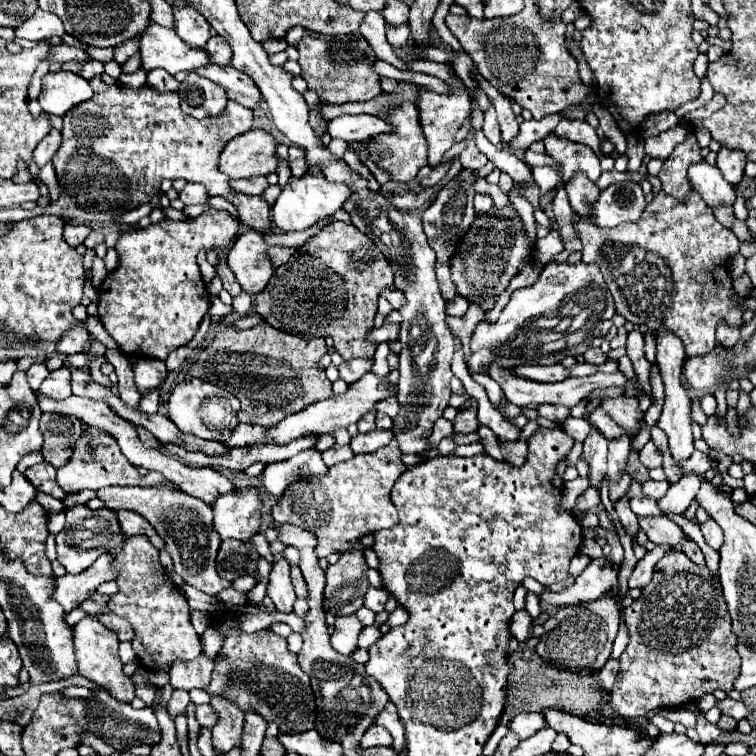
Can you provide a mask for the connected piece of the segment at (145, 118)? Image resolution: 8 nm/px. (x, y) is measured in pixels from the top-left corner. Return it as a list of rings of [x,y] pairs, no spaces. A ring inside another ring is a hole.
[[[100,76],[92,78],[90,86],[94,88],[94,96],[66,112],[62,128],[62,146],[58,148],[52,160],[58,182],[62,186],[60,200],[48,204],[46,208],[36,208],[34,212],[68,216],[78,222],[100,222],[108,218],[108,212],[114,218],[126,210],[150,202],[158,194],[162,180],[184,178],[186,182],[204,184],[210,196],[224,196],[226,200],[230,200],[240,212],[240,222],[244,222],[246,226],[258,232],[270,232],[270,206],[266,204],[266,200],[260,196],[246,196],[230,190],[228,176],[218,172],[218,154],[222,152],[222,148],[232,138],[252,128],[252,110],[244,108],[234,100],[228,100],[228,106],[220,116],[194,120],[192,116],[180,110],[176,92],[156,92],[150,86],[144,86],[140,90],[124,88],[118,84],[108,86],[100,80]]]

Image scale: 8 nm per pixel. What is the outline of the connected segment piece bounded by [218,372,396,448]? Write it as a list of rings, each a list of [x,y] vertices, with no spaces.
[[[368,372],[358,382],[348,386],[348,390],[344,394],[332,396],[332,398],[316,402],[316,404],[310,404],[302,412],[286,416],[284,420],[280,420],[272,428],[264,428],[264,426],[256,426],[256,424],[238,424],[232,430],[232,436],[228,440],[218,440],[218,442],[224,444],[226,448],[240,448],[240,446],[252,446],[252,444],[284,446],[284,444],[288,444],[288,442],[292,442],[292,440],[296,440],[300,436],[306,436],[306,434],[316,434],[316,436],[332,434],[336,428],[348,428],[350,424],[356,424],[362,414],[366,414],[366,412],[376,408],[378,400],[388,398],[388,396],[396,396],[396,390],[394,388],[384,390],[384,384],[386,384],[386,378],[380,378],[380,376],[374,376],[374,374]]]

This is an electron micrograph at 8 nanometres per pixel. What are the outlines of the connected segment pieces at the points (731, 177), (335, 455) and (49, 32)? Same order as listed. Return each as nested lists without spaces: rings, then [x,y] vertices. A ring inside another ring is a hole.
[[[722,148],[718,152],[718,160],[716,160],[716,166],[720,168],[722,176],[732,184],[736,186],[742,176],[744,176],[744,164],[746,164],[746,156],[738,150],[728,150],[728,148]]]
[[[334,444],[332,448],[328,448],[328,450],[322,452],[322,460],[324,460],[324,464],[326,464],[328,468],[334,466],[334,464],[338,464],[338,462],[346,462],[346,460],[350,460],[352,456],[354,456],[352,448],[350,448],[350,446],[340,446],[340,444]]]
[[[40,8],[34,12],[32,18],[28,18],[24,24],[16,28],[16,38],[24,38],[24,40],[42,40],[48,36],[64,36],[64,34],[66,32],[62,30],[60,18]]]

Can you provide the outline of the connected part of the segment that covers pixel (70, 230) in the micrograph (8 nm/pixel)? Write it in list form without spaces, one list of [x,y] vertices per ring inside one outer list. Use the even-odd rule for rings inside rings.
[[[66,224],[64,226],[64,240],[70,246],[80,246],[90,232],[92,232],[92,228],[86,224]]]

